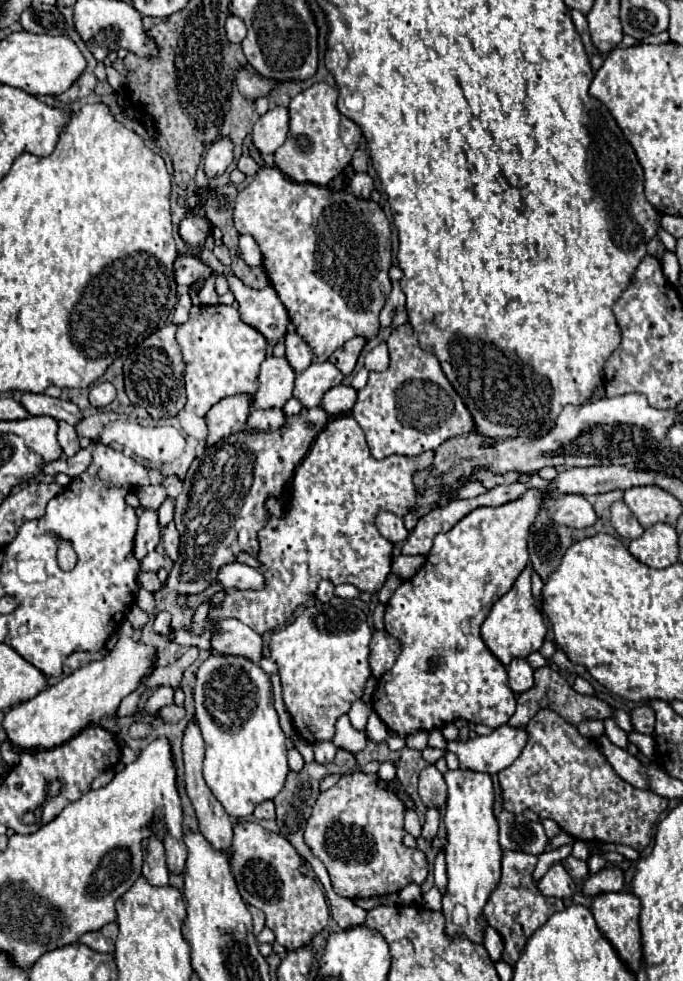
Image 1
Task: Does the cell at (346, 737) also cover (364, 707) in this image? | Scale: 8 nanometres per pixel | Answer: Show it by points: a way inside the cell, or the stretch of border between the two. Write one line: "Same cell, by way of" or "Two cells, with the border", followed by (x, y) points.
Two cells, with the border (348, 715), (351, 726), (355, 730), (364, 731)

